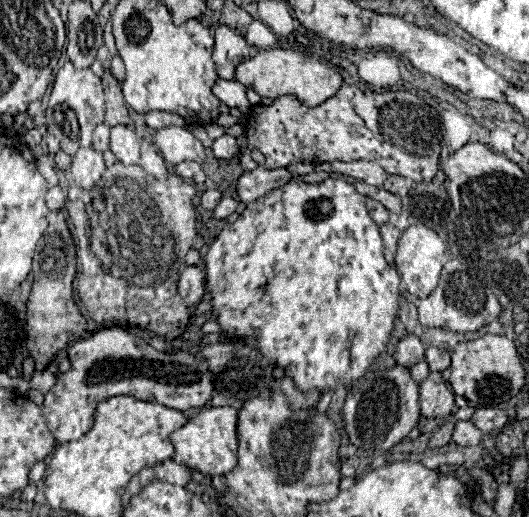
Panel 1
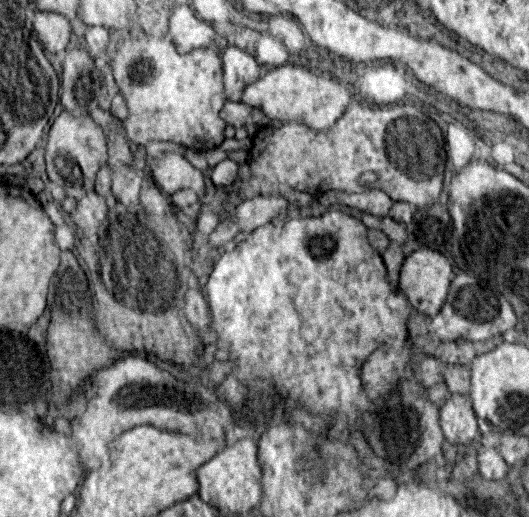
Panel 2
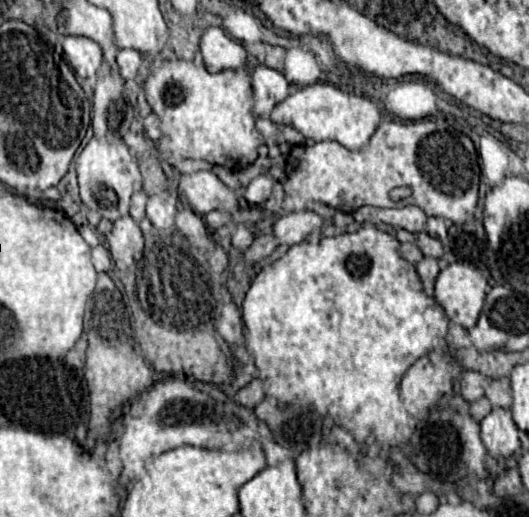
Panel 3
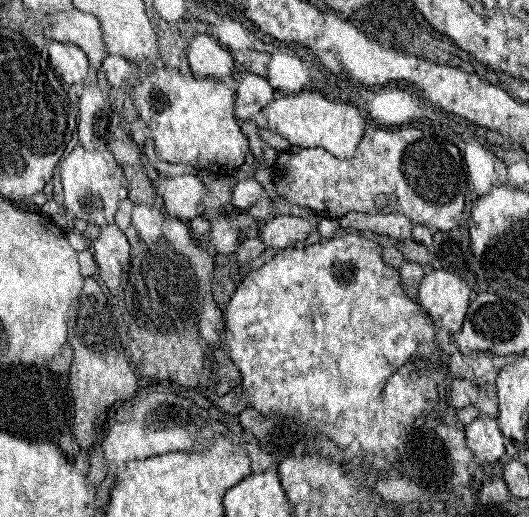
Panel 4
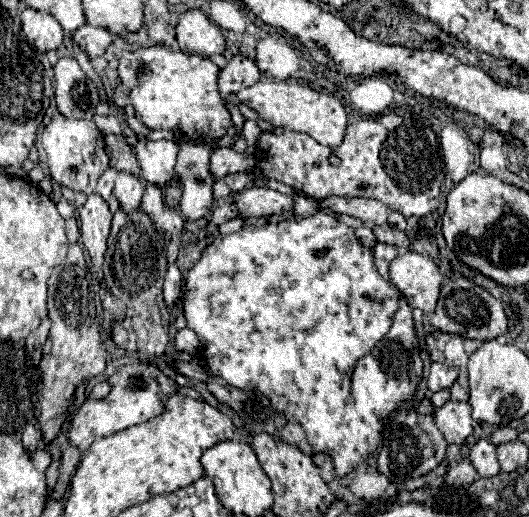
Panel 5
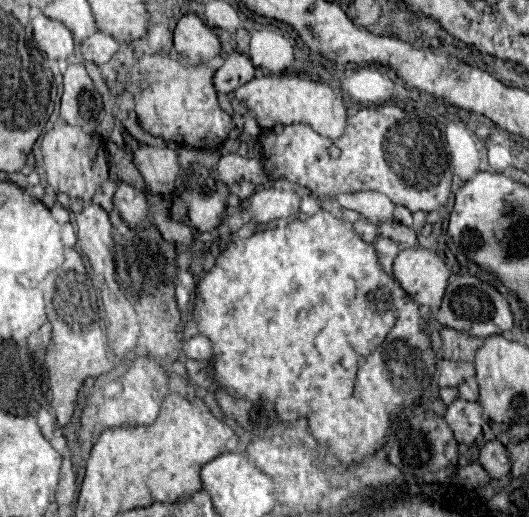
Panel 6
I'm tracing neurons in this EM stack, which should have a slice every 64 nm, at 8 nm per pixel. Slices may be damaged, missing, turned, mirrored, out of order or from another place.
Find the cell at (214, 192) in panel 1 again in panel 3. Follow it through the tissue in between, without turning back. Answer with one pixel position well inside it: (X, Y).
(242, 237)

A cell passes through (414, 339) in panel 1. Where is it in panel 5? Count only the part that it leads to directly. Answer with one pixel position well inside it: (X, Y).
(441, 378)

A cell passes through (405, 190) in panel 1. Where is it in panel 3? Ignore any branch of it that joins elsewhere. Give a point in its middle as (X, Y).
(435, 226)

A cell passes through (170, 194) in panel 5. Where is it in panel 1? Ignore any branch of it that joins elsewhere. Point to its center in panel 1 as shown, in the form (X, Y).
(188, 169)

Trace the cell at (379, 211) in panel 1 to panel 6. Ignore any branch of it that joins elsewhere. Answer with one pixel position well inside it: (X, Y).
(365, 229)

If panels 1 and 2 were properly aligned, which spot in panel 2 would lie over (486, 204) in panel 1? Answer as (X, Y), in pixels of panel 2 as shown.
(489, 220)

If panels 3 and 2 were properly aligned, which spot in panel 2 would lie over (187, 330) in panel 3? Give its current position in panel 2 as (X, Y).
(150, 310)

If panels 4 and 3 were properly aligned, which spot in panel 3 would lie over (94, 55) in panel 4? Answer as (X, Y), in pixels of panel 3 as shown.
(108, 50)

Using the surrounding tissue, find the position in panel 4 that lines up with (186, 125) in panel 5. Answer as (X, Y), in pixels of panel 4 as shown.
(206, 157)

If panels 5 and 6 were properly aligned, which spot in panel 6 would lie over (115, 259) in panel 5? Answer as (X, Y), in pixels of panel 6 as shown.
(118, 266)

